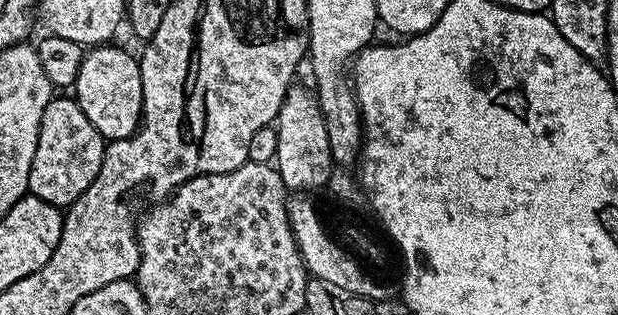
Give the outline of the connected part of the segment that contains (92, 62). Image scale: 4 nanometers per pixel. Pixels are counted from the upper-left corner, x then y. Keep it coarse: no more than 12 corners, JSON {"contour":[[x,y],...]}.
{"contour":[[92,47],[75,97],[106,140],[134,134],[143,112],[138,59]]}

